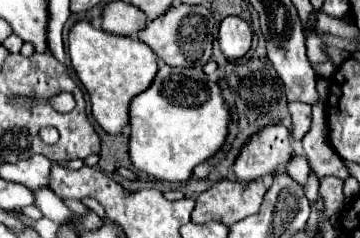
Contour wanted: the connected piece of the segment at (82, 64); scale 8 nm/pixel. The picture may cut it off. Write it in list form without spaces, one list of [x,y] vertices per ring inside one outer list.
[[[85,20],[77,22],[69,32],[69,54],[79,80],[89,92],[95,120],[107,134],[121,134],[129,124],[129,104],[151,86],[159,70],[159,58],[143,42],[93,28]]]

